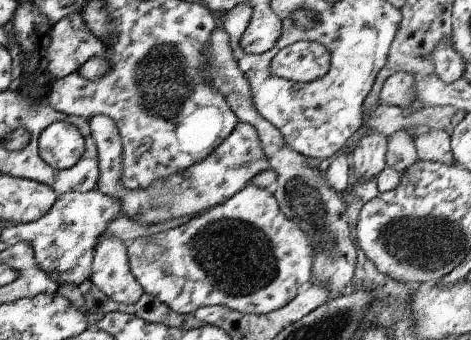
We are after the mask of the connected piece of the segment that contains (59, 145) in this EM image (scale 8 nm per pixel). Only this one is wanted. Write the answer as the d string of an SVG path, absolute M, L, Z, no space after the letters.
M56 122L44 128L37 139L38 157L52 169L68 169L84 152L84 140L78 128Z

